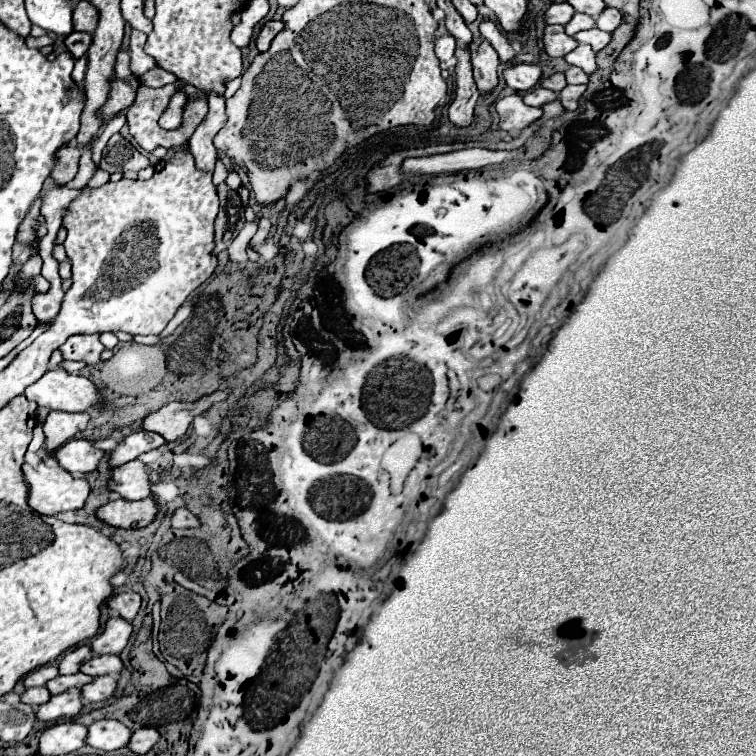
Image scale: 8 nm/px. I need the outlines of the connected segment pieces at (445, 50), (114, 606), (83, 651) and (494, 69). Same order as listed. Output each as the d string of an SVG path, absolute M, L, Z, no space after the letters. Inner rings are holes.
M440 37L436 41L436 55L440 61L452 59L456 53L456 39L454 37Z
M126 591L126 593L112 595L106 603L110 605L110 611L114 615L120 615L122 619L132 621L138 615L140 607L142 607L142 597L138 593L134 593L134 591Z
M78 645L76 649L64 653L58 661L58 667L60 667L60 673L62 675L72 675L72 673L78 673L80 671L80 665L84 661L90 661L94 657L94 653L90 651L88 645Z
M482 41L478 55L472 57L474 81L482 95L490 95L498 85L498 67L500 59L488 41Z

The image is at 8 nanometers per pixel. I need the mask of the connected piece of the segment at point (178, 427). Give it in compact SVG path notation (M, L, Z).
M230 387L218 389L206 397L202 397L196 403L168 403L162 409L150 413L144 419L144 429L146 431L154 431L160 433L166 441L178 441L186 435L186 429L190 427L190 423L194 421L194 417L206 413L208 409L212 409L214 405L226 401L232 395Z

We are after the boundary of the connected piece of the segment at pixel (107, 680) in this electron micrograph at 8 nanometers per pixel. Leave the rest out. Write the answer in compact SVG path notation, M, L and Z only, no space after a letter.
M112 675L96 677L94 683L84 685L80 691L82 691L82 697L86 703L102 703L102 701L108 701L110 697L118 695L118 679Z

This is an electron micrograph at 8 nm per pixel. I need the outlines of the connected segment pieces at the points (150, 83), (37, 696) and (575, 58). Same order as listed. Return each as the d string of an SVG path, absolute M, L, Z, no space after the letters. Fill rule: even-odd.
M154 67L152 71L144 73L140 79L140 83L144 83L146 87L164 87L164 85L174 83L174 81L176 81L176 77L172 77L168 71L164 71L160 67Z
M40 687L40 689L26 689L26 693L22 695L22 701L28 703L28 705L34 705L34 707L40 707L44 703L48 703L52 699L52 695L46 691L46 687Z
M578 45L572 53L568 53L564 57L570 65L576 65L580 69L584 69L588 75L596 73L598 71L598 65L596 65L596 53L592 51L590 45Z

